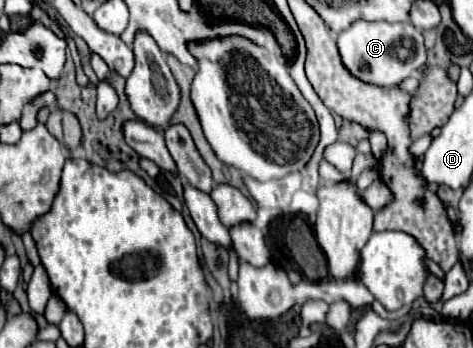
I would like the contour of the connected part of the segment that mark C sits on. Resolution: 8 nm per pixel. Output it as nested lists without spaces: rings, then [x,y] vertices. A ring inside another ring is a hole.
[[[352,22],[352,26],[344,32],[338,34],[338,50],[342,56],[344,66],[360,80],[370,82],[370,84],[378,84],[378,86],[396,86],[400,84],[406,76],[410,76],[414,70],[422,68],[426,62],[426,46],[424,46],[424,38],[422,32],[416,30],[410,22]]]

